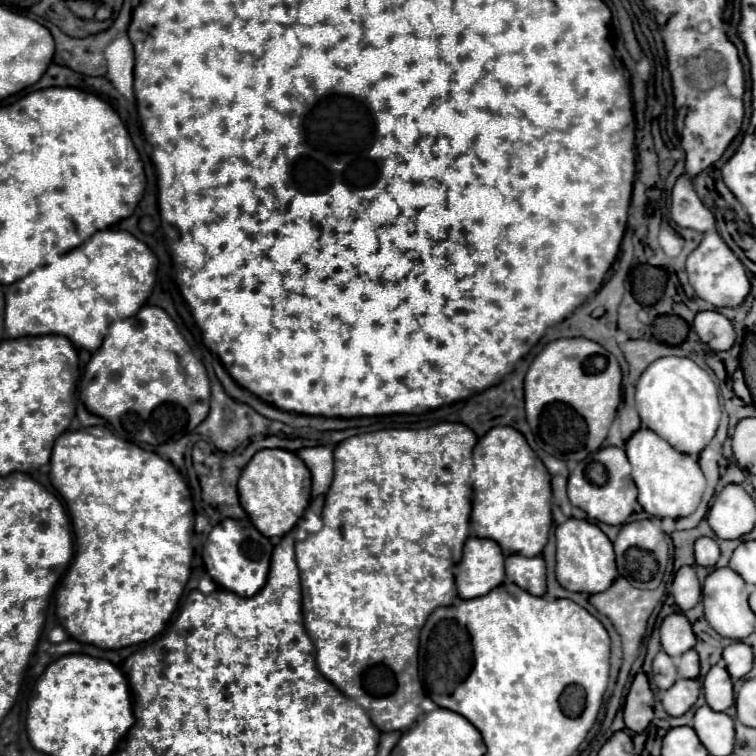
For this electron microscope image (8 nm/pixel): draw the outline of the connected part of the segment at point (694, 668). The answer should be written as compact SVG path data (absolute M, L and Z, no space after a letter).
M693 649L687 651L687 653L683 653L675 661L677 661L677 675L679 677L683 677L683 679L695 679L699 675L699 655Z

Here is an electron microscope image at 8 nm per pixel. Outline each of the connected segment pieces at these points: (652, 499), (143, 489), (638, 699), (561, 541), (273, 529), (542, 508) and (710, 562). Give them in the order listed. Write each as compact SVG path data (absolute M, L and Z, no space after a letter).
M641 427L631 435L631 439L625 445L625 451L633 467L631 477L639 489L639 503L649 515L659 519L679 519L691 515L697 509L705 491L705 477L701 473L697 457L675 451L665 439L661 439L647 427Z
M89 427L83 431L65 431L61 437L57 437L53 455L51 455L49 479L51 479L51 485L59 491L59 495L65 501L65 507L73 521L73 533L75 533L75 559L69 565L69 571L63 577L63 583L57 591L57 619L63 625L63 629L79 643L91 643L101 649L121 649L121 647L137 645L137 643L157 637L174 619L171 617L179 607L179 600L185 589L185 583L189 579L189 573L191 573L191 557L194 555L191 546L193 501L191 501L189 487L185 479L181 477L181 473L169 461L161 459L157 453L145 451L135 443L119 439L107 427Z
M637 673L627 699L625 699L625 709L623 709L623 717L625 717L625 727L633 733L641 733L647 729L647 725L653 719L653 693L647 681L645 673Z
M571 517L557 527L555 537L557 537L557 581L567 591L593 595L607 591L613 585L613 581L617 579L613 545L595 523Z
M261 449L245 465L239 485L239 501L251 523L265 537L283 537L289 533L311 499L311 477L305 463L285 449Z
M493 427L479 439L473 463L475 499L471 529L475 535L497 541L505 555L541 555L551 527L551 477L525 437L513 427Z
M699 537L695 541L695 561L701 567L713 567L719 559L719 547L715 539L709 537Z

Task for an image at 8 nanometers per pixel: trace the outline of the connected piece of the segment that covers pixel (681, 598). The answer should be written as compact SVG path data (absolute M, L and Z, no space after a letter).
M685 565L675 573L675 579L671 583L671 595L673 595L673 599L681 611L693 609L699 603L701 585L697 581L693 567Z

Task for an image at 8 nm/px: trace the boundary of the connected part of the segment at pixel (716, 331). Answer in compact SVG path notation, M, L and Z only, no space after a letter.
M701 311L695 315L693 329L699 339L713 351L727 351L735 343L735 331L731 321L717 311Z

